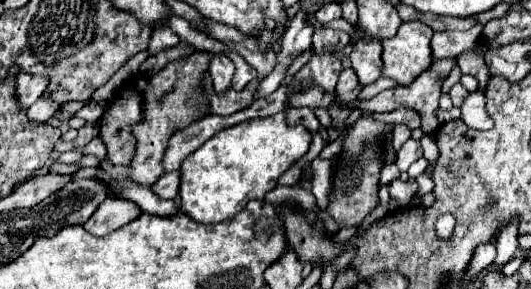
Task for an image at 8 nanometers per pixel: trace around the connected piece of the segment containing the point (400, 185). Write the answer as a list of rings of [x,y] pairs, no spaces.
[[[393,180],[389,184],[389,194],[395,200],[399,207],[406,207],[409,204],[409,199],[412,199],[419,190],[416,181]]]

